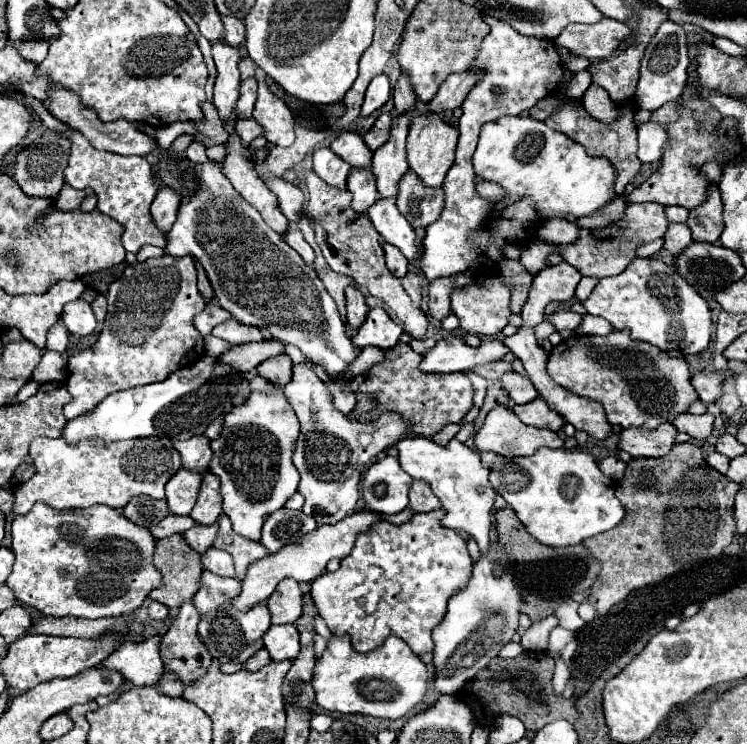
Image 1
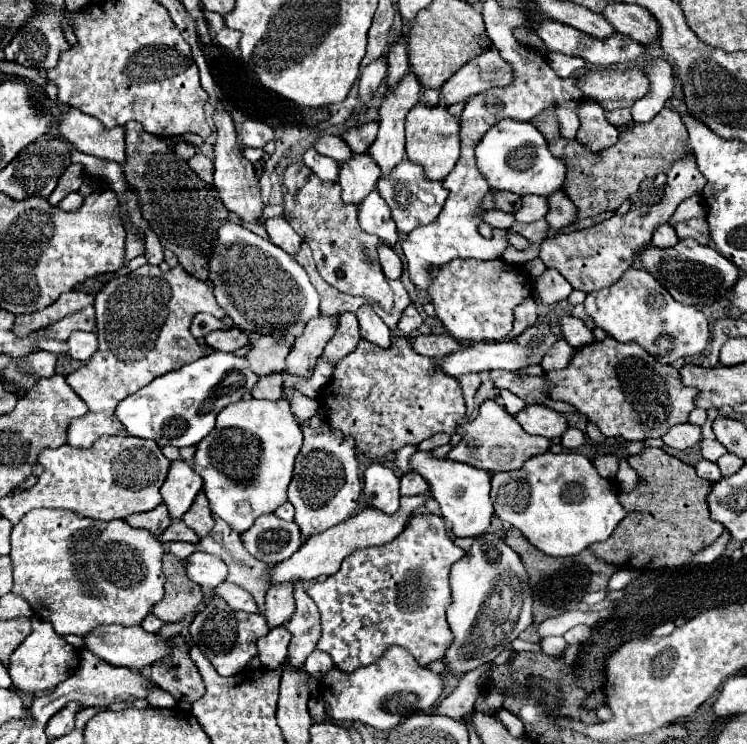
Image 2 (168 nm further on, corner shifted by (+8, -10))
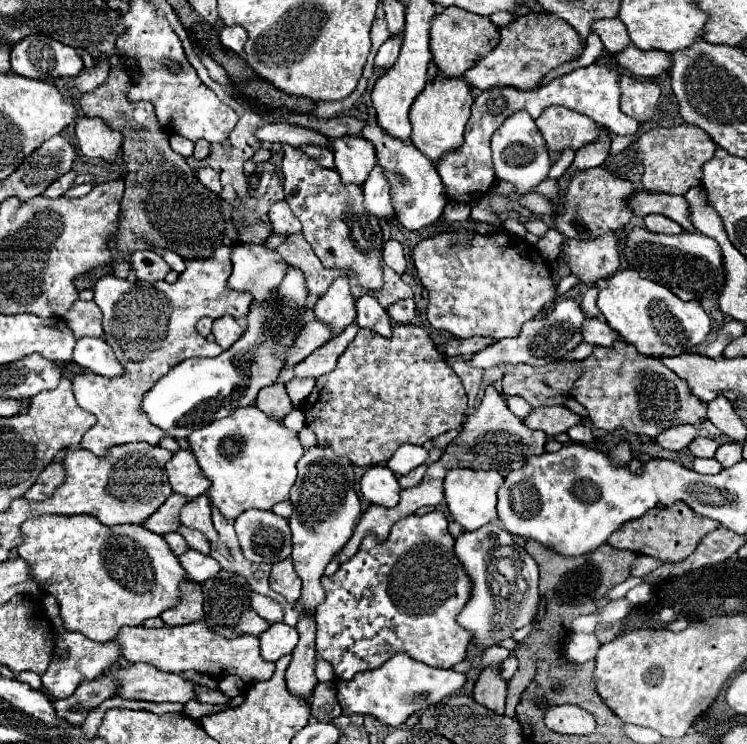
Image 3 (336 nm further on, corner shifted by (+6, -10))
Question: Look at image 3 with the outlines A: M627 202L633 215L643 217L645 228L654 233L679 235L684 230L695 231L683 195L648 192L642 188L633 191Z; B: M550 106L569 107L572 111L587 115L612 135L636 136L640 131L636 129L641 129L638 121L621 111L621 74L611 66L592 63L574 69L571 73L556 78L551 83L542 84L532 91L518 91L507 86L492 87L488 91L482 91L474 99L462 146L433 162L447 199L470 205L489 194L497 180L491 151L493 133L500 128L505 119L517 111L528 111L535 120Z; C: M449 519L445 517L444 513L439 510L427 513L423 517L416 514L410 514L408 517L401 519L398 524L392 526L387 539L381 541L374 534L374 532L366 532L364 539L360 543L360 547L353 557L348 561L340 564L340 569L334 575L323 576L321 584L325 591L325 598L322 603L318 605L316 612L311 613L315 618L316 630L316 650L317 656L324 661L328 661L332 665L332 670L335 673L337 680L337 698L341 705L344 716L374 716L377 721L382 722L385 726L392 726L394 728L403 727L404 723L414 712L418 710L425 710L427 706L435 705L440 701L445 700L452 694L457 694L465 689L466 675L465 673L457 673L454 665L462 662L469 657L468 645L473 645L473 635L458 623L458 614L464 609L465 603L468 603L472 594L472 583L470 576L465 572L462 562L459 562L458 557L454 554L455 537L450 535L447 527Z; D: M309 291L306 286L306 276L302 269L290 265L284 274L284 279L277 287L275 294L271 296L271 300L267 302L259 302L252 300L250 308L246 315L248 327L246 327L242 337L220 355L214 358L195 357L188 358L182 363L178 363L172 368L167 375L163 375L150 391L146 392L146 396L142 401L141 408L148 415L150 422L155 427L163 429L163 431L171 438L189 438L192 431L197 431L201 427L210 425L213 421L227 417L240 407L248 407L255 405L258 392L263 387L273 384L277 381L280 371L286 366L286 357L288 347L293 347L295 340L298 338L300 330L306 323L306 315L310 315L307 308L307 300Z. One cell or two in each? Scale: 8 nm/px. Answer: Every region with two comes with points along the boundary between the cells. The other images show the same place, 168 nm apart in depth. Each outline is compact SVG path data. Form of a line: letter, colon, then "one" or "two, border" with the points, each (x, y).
A: two, border (643, 217), (651, 213), (663, 214), (685, 229)
B: one
C: two, border (450, 668), (430, 666), (401, 651), (375, 668), (358, 672), (348, 680), (337, 680)
D: one

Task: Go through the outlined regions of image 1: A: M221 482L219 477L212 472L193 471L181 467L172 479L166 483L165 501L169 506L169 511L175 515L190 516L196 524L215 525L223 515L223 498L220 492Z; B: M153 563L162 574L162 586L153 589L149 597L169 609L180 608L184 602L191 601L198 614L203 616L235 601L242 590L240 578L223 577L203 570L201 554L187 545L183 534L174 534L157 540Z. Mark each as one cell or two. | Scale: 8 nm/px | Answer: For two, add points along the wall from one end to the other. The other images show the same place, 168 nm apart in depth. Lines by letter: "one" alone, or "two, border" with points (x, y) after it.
A: two, border (203, 474), (197, 497), (189, 515)
B: two, border (203, 570), (199, 577), (197, 590), (191, 600)

